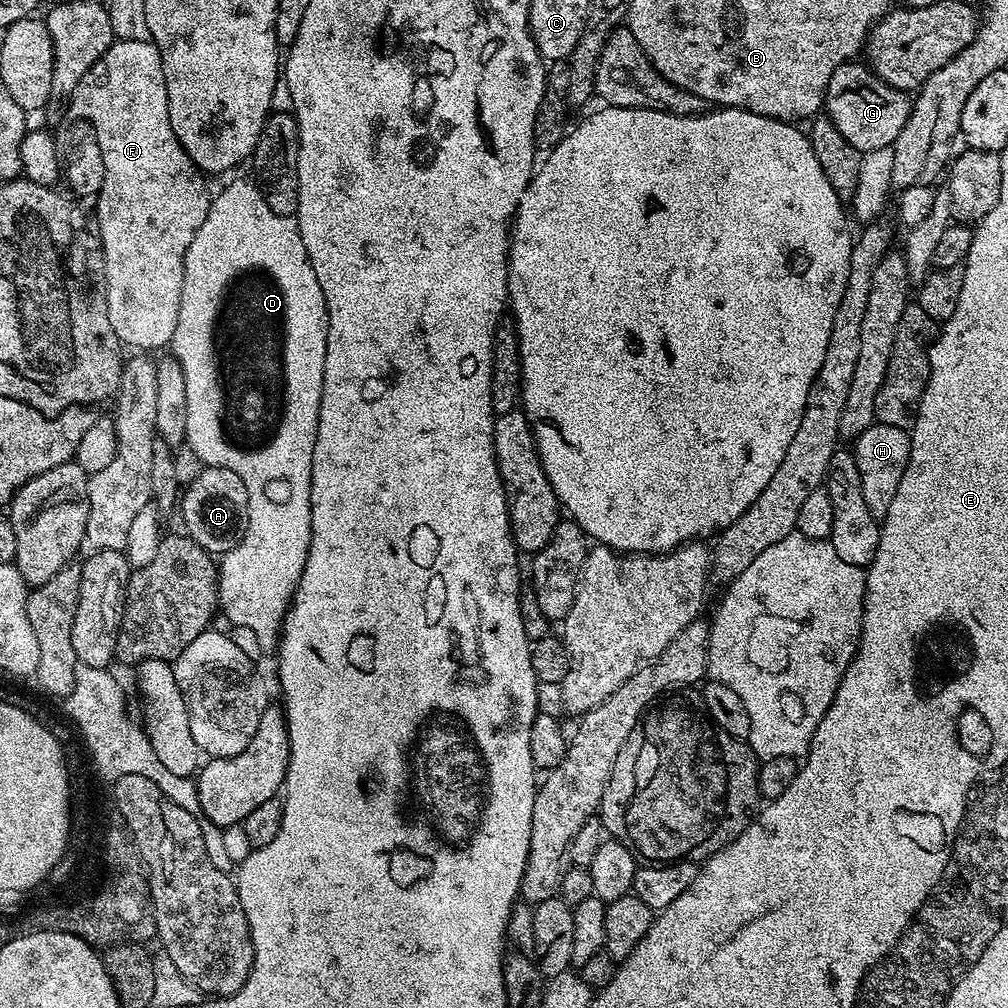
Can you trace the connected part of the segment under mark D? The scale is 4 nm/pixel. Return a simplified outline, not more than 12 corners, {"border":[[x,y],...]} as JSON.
{"border":[[251,179],[186,250],[186,444],[246,486],[222,615],[275,649],[310,550],[328,311]]}

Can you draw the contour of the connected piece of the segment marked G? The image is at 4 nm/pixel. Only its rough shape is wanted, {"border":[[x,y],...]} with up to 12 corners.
{"border":[[864,62],[838,66],[828,119],[861,154],[892,147],[913,97]]}

